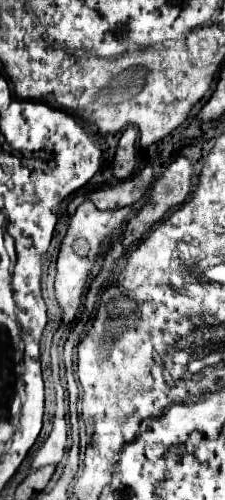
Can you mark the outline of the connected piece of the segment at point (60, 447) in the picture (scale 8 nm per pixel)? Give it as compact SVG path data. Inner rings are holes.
M58 385L56 387L56 407L53 416L53 429L49 438L45 440L43 448L33 458L33 470L45 466L45 464L59 464L67 450L68 427L65 422L64 392L65 389Z

